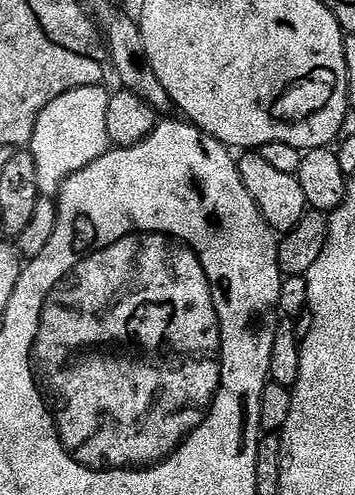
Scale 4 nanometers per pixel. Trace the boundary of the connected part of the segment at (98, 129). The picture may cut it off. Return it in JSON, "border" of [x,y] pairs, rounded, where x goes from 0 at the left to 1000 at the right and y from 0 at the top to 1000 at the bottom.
{"border":[[[256,174],[194,182],[172,190],[172,198],[149,198],[149,206],[138,206],[127,222],[115,222],[82,293],[93,327],[104,327],[104,368],[113,390],[146,400],[163,398],[166,382],[197,356],[217,352],[290,313],[301,273],[290,240],[313,194],[304,188],[268,184],[279,182]]]}

